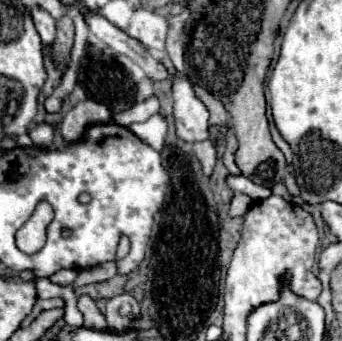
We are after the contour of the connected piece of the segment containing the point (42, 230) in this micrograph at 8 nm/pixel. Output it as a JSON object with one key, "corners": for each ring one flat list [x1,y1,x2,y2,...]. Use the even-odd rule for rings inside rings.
{"corners":[[40,203,34,215,18,229,16,245,24,253,36,253,46,241,46,229,52,221,52,207,48,203]]}

